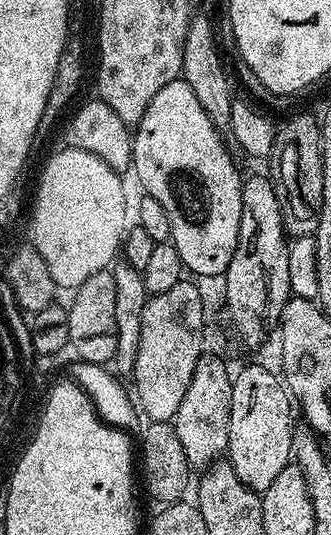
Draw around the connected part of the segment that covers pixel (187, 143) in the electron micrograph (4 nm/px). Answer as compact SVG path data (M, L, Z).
M181 78L162 86L162 90L154 94L154 102L146 106L146 114L142 114L140 123L135 125L132 138L134 173L140 179L143 191L162 202L162 210L166 210L166 218L170 218L170 243L178 250L185 269L193 277L223 277L230 266L230 258L234 258L234 246L238 246L238 222L242 222L242 175L220 136L223 136L221 129L206 118L206 110L202 110L198 98L194 98L194 90L190 90Z

